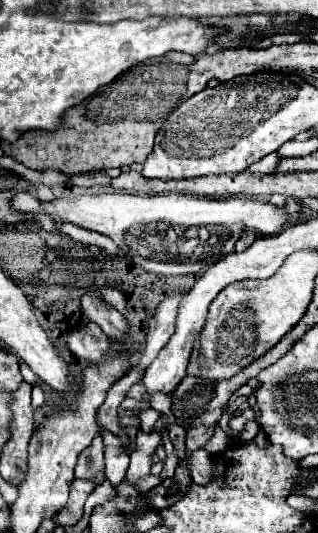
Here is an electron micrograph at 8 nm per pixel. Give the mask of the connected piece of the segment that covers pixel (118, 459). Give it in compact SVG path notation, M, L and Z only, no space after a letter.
M100 427L104 444L106 444L105 477L112 486L125 480L126 471L130 463L129 451L121 447L119 439L106 429Z

